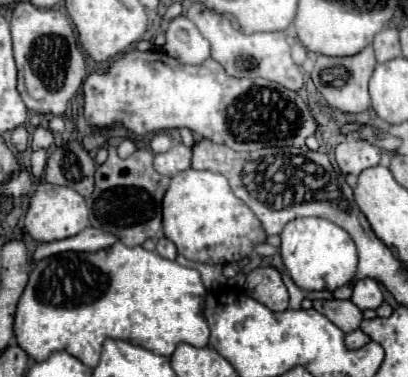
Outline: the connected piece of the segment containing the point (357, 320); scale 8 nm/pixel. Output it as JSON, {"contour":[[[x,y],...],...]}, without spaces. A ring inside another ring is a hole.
{"contour":[[[331,299],[331,301],[313,301],[313,307],[327,315],[339,329],[343,329],[345,333],[359,329],[361,321],[363,321],[363,313],[359,307],[355,307],[351,301],[339,301],[339,299]]]}

